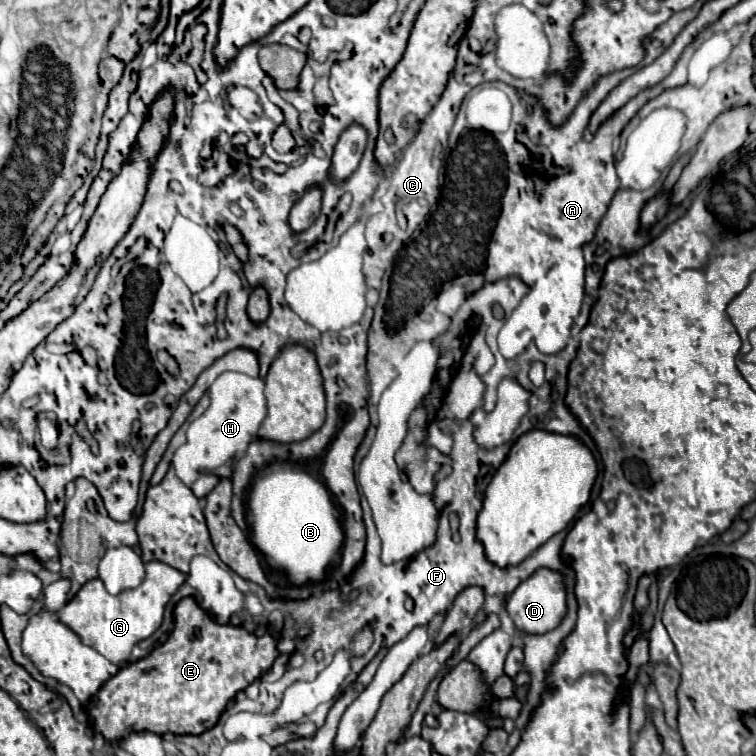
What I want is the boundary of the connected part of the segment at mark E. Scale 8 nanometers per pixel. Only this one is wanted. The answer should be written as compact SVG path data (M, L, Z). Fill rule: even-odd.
M182 598L174 608L174 630L168 640L154 648L146 658L140 658L128 666L122 666L116 676L112 676L92 698L88 708L88 716L94 720L94 730L102 734L108 742L118 744L132 730L134 732L154 732L154 734L202 734L210 730L220 714L224 712L228 700L234 698L236 692L244 690L256 678L260 678L266 670L270 670L276 650L278 638L264 634L256 638L252 632L246 632L242 626L222 626L214 622L214 618L198 606L194 598Z

